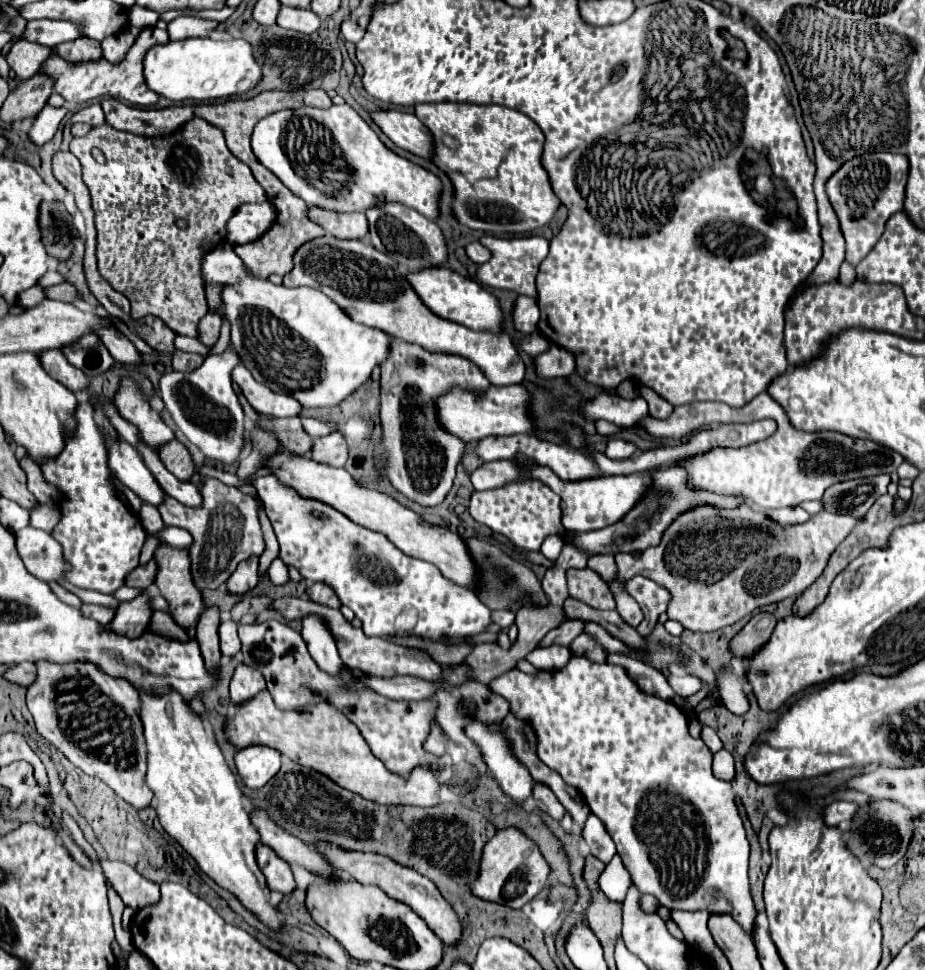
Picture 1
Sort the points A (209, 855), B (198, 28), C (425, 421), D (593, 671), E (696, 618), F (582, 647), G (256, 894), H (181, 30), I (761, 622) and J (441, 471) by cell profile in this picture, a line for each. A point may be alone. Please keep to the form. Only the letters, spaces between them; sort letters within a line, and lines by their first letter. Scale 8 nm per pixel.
A G
B H
C J
D
E
F
I

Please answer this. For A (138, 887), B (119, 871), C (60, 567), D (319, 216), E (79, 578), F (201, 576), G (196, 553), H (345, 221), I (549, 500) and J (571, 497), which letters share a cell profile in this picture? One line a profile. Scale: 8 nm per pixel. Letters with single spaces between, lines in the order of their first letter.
A B
C
D H
E
F G
I
J

